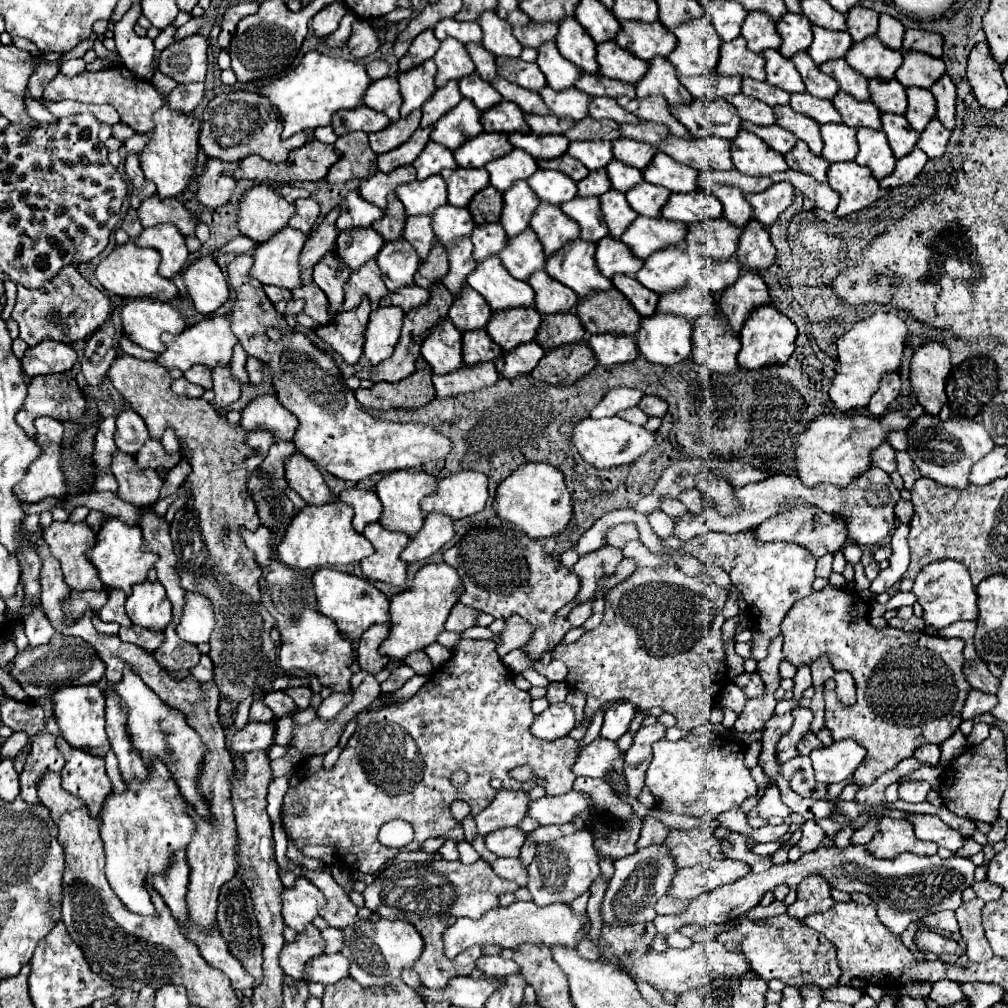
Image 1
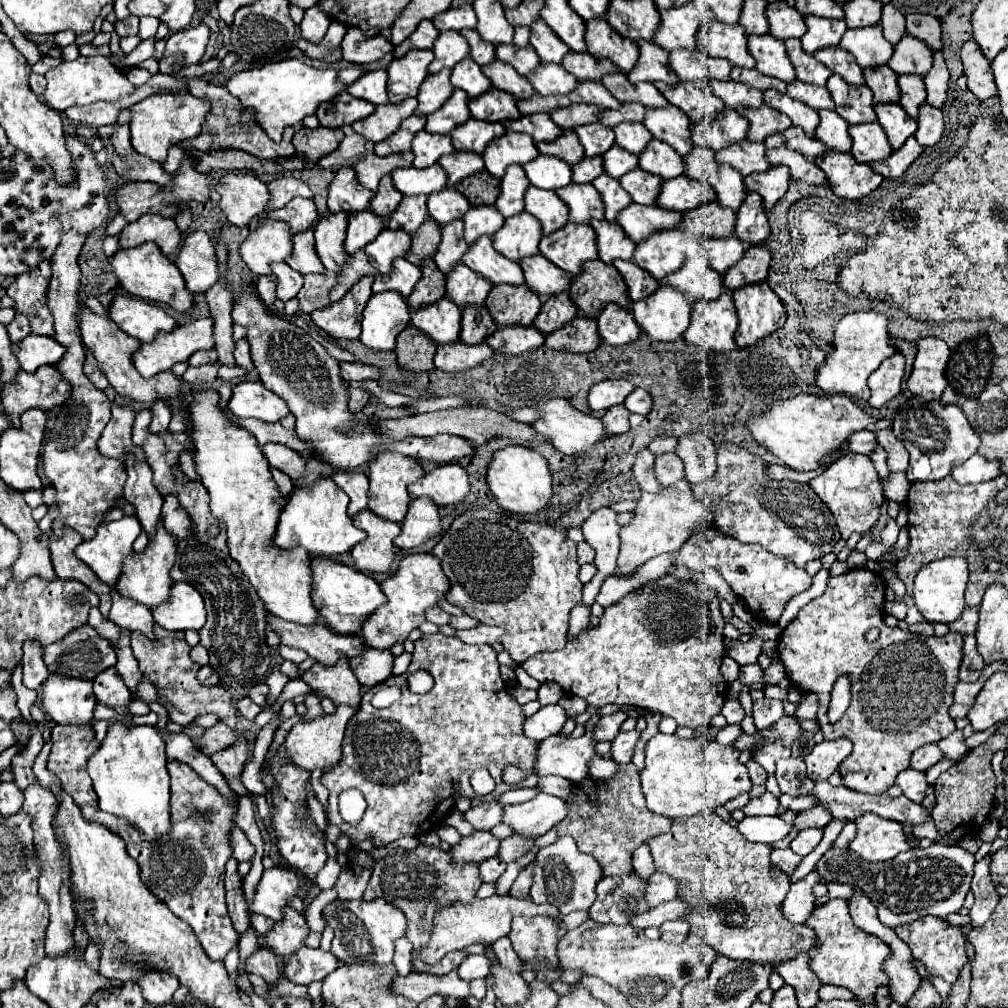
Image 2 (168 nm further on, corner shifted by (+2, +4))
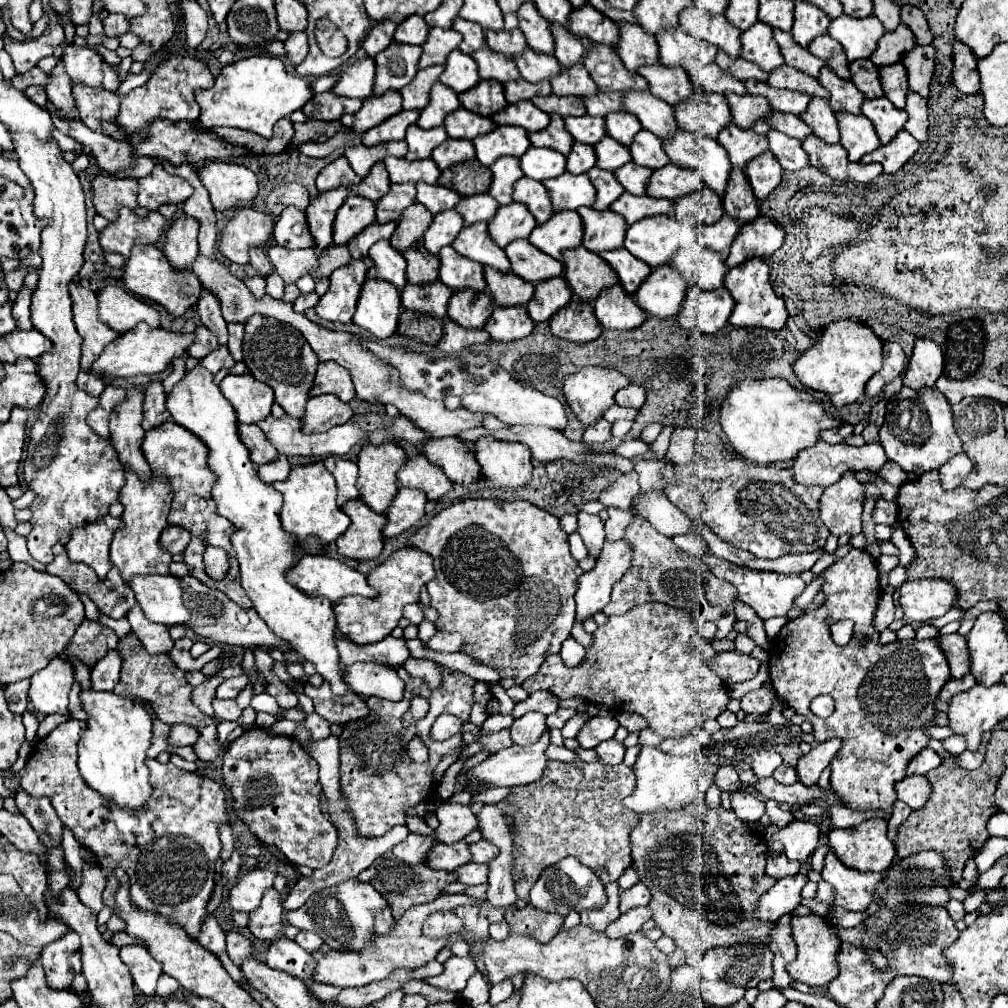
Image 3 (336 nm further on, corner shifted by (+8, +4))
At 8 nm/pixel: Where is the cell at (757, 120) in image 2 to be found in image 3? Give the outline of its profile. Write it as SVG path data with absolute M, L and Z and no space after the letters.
M732 92L726 94L728 106L732 108L732 118L734 124L740 128L752 128L752 124L770 114L772 108L768 104L768 100L764 100L762 96L752 96L752 94L744 94L744 96L736 96Z

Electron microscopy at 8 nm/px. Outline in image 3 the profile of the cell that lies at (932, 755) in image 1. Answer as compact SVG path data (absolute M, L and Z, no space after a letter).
M924 748L922 752L918 752L912 762L908 764L908 776L914 776L914 774L926 774L930 772L932 768L936 768L938 764L942 764L942 758L930 750L930 748Z

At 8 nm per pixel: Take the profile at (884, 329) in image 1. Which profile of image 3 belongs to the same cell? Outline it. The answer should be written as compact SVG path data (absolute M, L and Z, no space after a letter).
M838 320L824 328L820 340L812 348L804 350L794 362L794 374L810 388L828 394L832 406L840 408L856 402L864 392L866 380L870 380L882 368L882 342L880 338L858 320Z

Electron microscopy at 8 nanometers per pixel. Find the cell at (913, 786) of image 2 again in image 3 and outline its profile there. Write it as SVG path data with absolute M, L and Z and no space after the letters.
M908 776L896 784L896 794L902 802L906 802L912 810L924 808L930 796L930 782L926 776Z

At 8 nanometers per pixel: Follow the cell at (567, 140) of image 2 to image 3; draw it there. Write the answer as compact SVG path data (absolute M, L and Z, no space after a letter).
M550 116L548 128L544 128L540 132L530 132L530 142L534 146L546 146L546 148L558 150L564 156L570 152L570 148L574 144L572 134L566 132L566 126L564 126L562 116Z

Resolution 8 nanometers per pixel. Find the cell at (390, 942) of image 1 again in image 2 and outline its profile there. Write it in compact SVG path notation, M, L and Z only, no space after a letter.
M334 900L324 908L322 914L334 928L332 954L342 964L378 964L378 966L392 964L394 942L406 936L406 918L398 908L394 908L384 900L370 900L370 902Z

